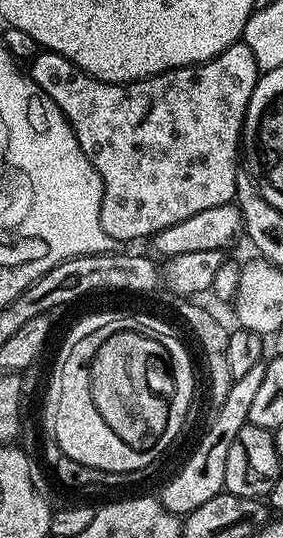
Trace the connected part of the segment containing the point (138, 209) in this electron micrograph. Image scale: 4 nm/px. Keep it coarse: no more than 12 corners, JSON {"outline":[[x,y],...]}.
{"outline":[[244,41],[105,83],[27,74],[101,179],[107,237],[234,202],[259,78]]}

